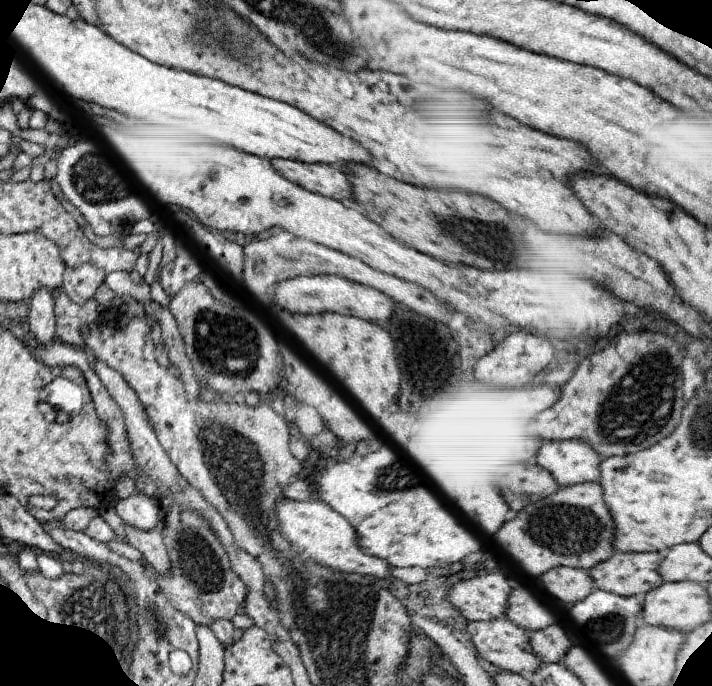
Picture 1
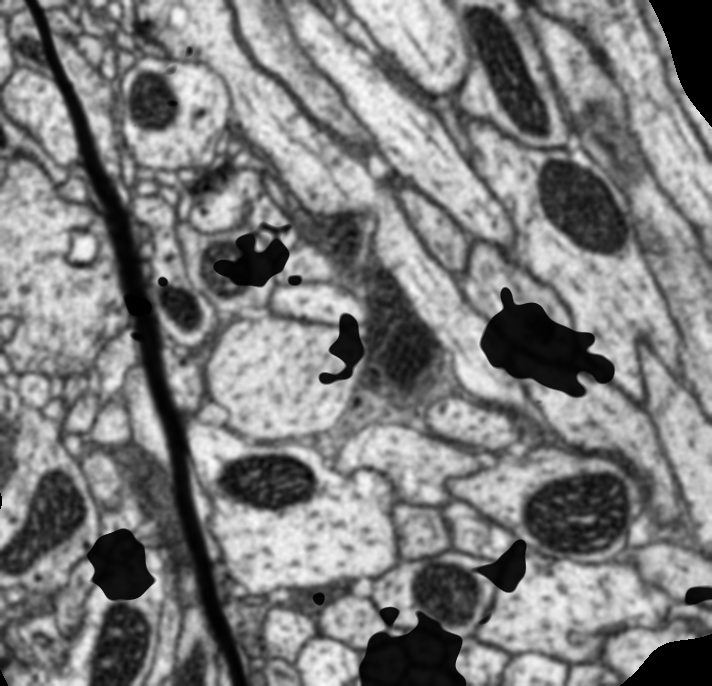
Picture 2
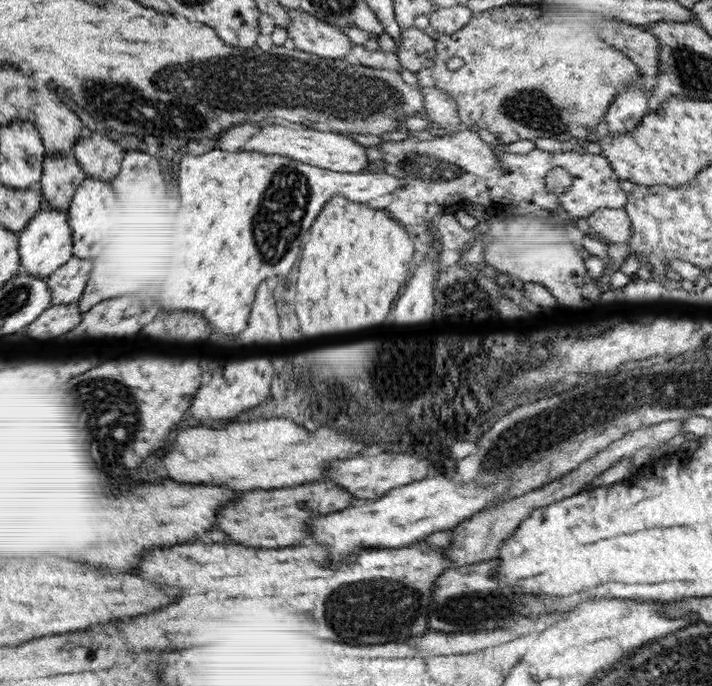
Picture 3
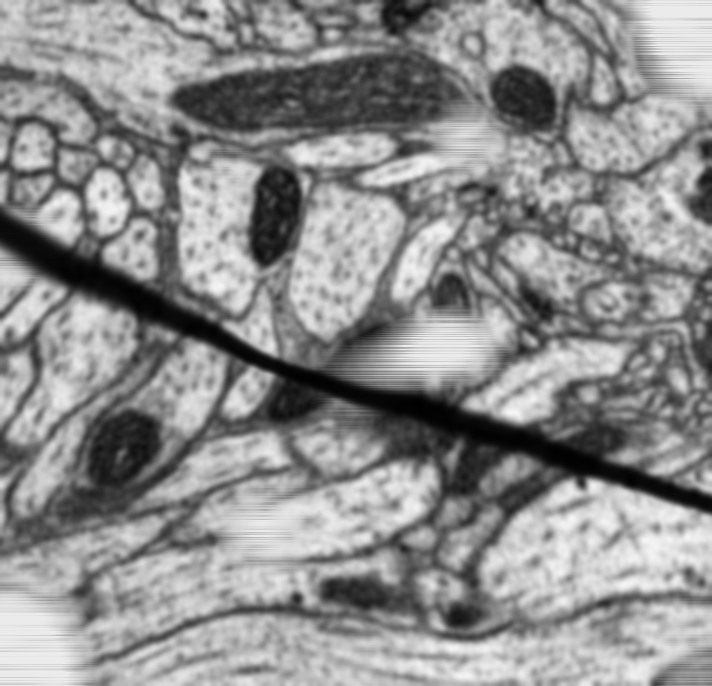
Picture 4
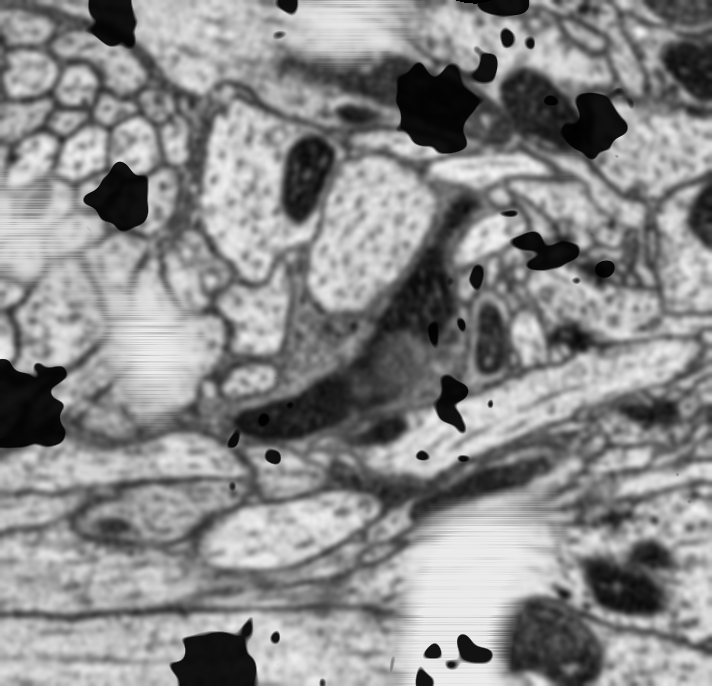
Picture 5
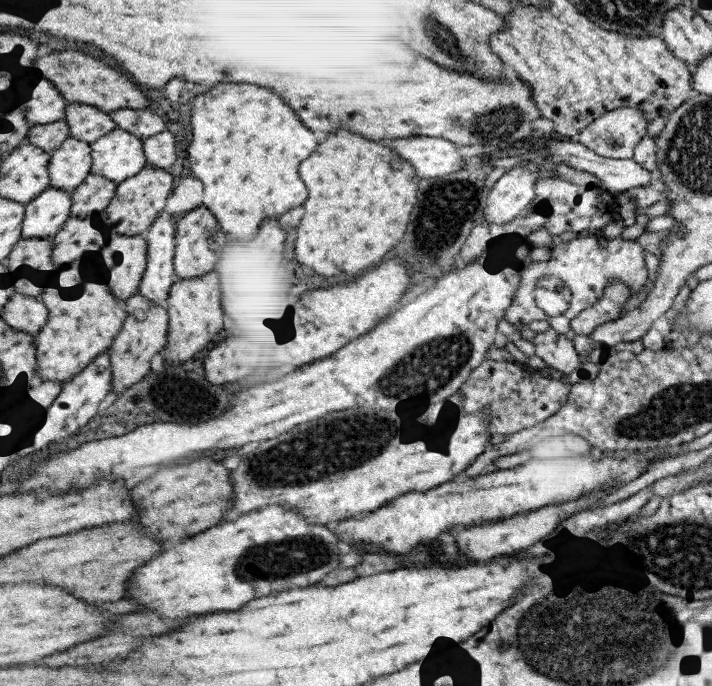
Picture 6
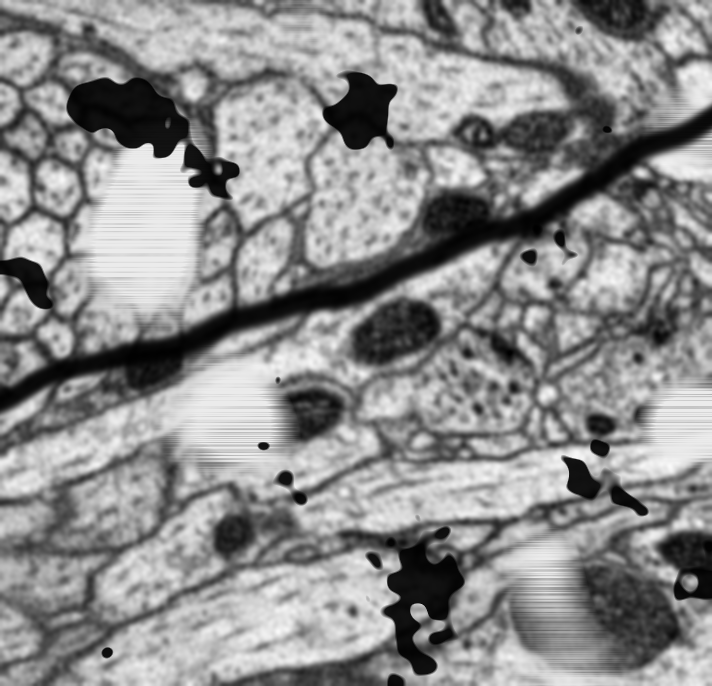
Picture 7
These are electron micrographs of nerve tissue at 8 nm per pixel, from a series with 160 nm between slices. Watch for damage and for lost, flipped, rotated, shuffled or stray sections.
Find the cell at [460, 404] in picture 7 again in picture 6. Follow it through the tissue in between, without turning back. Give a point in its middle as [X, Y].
[519, 398]

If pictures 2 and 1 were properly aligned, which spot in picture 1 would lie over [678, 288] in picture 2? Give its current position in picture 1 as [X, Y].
[618, 137]

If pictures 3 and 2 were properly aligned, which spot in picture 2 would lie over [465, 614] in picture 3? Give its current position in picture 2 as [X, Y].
[545, 132]

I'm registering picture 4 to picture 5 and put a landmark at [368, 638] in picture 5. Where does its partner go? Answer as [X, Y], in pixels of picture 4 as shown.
[441, 671]

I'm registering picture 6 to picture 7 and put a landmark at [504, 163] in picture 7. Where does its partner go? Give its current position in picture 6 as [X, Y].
[491, 148]

